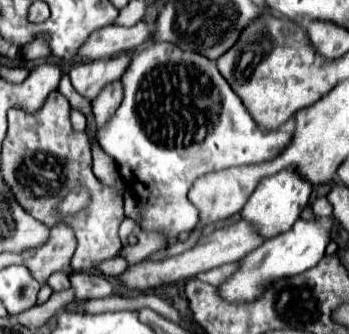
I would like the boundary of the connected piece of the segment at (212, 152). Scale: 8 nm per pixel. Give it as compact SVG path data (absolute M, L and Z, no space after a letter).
M161 41L133 49L131 63L121 77L121 83L123 103L105 129L99 131L99 143L103 151L115 159L117 171L129 191L143 201L143 231L161 233L167 239L165 247L175 245L179 233L193 229L199 221L197 209L187 201L193 179L209 171L269 161L287 147L293 133L293 119L277 131L257 127L241 99L215 67L215 61L193 51L181 51L173 43Z

